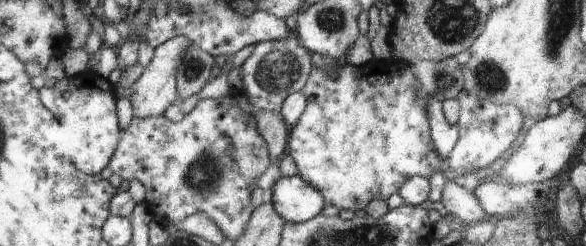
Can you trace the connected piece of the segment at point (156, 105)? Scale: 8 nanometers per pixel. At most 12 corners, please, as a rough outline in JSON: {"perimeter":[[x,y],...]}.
{"perimeter":[[189,39],[155,48],[129,87],[133,117],[163,117],[178,103],[176,72]]}

